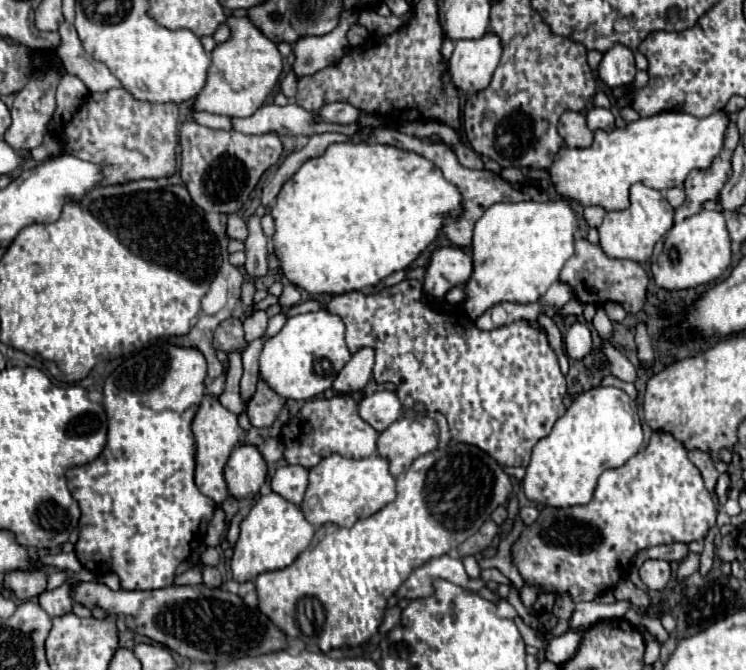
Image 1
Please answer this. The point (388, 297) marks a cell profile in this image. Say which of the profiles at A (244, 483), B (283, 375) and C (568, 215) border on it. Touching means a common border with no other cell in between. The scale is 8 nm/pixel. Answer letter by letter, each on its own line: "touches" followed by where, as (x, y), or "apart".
A: apart
B: touches (344, 326)
C: touches (468, 316)

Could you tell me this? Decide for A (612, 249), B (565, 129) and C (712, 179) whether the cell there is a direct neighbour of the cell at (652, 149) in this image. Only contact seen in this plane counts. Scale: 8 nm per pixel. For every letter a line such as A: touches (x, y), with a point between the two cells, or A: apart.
A: touches (629, 195)
B: touches (580, 147)
C: touches (700, 168)

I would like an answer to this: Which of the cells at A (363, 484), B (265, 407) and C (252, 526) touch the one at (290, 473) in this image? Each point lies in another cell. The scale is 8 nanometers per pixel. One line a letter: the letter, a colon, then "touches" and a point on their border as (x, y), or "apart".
A: touches (306, 487)
B: apart
C: touches (284, 498)

